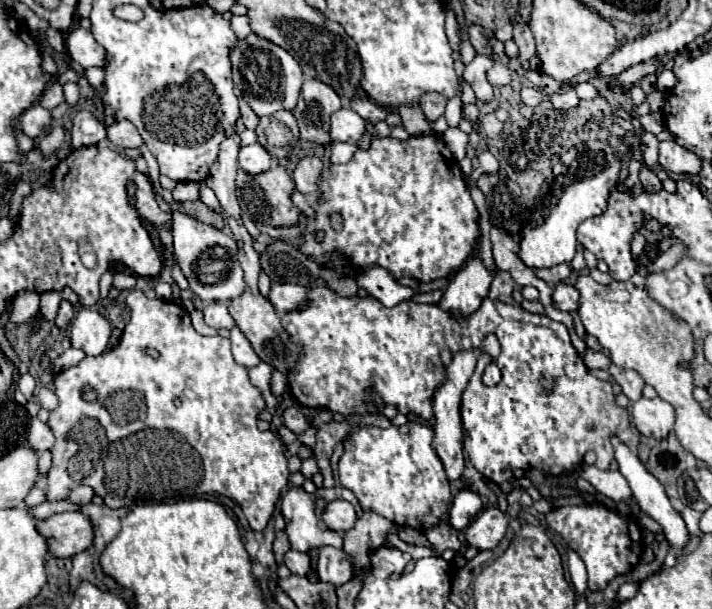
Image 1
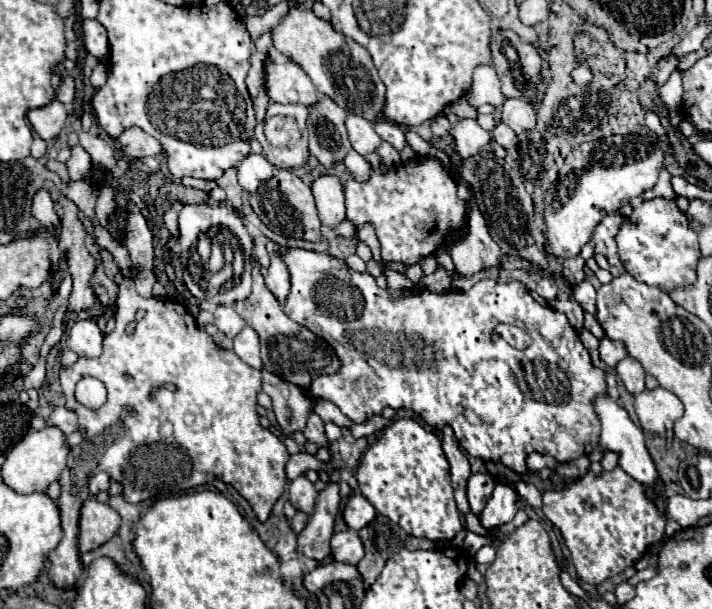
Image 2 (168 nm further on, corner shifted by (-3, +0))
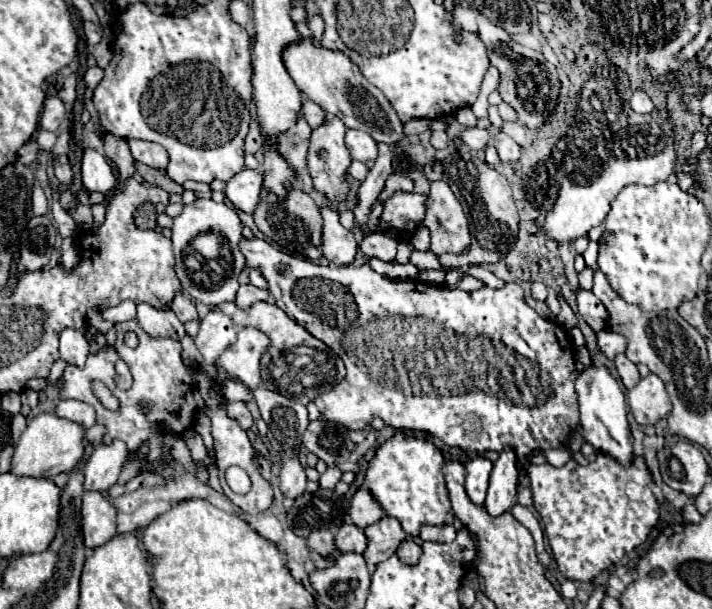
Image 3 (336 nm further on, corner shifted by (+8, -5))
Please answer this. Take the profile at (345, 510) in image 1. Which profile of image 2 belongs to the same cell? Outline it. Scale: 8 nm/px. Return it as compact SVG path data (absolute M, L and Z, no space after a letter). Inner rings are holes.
M352 495L344 507L344 513L342 513L348 529L362 529L364 525L368 525L374 517L376 517L376 509L364 499L364 495Z

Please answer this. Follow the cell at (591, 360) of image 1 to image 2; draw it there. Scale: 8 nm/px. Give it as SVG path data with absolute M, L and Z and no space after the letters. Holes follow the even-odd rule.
M604 337L602 341L600 341L600 359L606 363L606 365L610 365L610 367L614 367L620 359L624 359L628 353L624 351L624 345L622 343L616 343L616 341L610 341L608 337Z

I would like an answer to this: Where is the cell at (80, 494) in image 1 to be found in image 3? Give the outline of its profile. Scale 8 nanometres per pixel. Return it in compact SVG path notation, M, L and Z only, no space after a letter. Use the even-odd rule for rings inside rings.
M123 440L101 444L85 462L85 490L105 492L117 484L121 468L129 460L129 448Z

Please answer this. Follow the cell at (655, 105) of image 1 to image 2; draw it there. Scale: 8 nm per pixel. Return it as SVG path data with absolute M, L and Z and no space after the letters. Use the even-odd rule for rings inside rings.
M674 71L670 75L670 79L666 81L666 85L660 87L660 99L668 107L668 113L672 113L672 111L680 113L680 107L682 107L682 79L680 79L680 71Z

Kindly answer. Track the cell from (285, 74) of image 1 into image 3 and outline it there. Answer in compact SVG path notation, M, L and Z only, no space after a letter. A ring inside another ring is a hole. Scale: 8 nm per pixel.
M305 98L305 108L303 108L303 112L305 112L305 120L309 122L311 128L321 126L321 124L325 122L325 118L327 118L327 114L325 114L315 102L311 102L309 98Z

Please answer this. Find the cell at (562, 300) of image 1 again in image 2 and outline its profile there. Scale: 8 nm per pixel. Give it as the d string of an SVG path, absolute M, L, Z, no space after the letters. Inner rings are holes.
M582 281L582 283L576 283L570 291L570 299L580 303L584 311L588 313L596 313L596 289L592 287L592 283L588 281Z

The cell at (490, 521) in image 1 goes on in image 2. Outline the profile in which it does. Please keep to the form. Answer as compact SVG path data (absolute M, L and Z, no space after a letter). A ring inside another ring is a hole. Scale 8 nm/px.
M498 483L492 497L488 499L484 511L480 513L480 523L488 531L502 527L514 519L518 509L520 509L518 493L510 485Z

